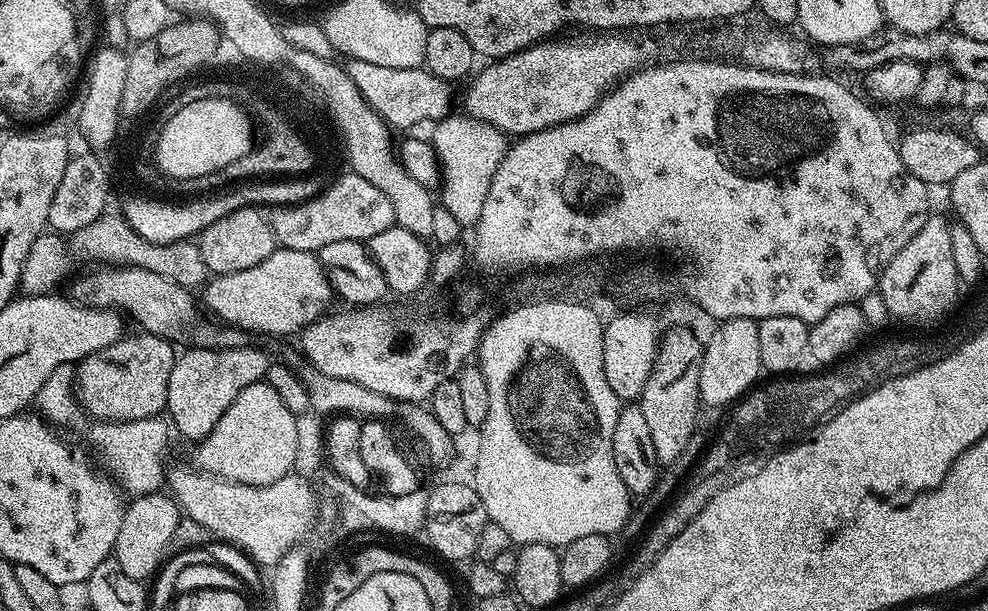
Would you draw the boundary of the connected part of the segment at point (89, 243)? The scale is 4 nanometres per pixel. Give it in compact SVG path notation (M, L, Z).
M106 212L99 216L89 226L73 233L72 240L75 252L82 258L92 259L98 264L151 270L189 290L203 285L208 276L201 250L195 241L179 240L166 244L148 242L140 234L134 233L133 228L117 213Z

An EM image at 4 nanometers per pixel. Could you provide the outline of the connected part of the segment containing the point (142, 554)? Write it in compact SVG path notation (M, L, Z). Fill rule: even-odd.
M163 491L151 492L145 496L137 496L127 501L122 518L122 527L118 530L118 542L114 549L114 559L130 578L141 582L157 575L164 564L167 553L167 542L174 535L182 513L171 495Z

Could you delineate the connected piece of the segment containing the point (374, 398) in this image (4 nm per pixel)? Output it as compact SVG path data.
M304 366L299 369L304 379L306 390L310 394L310 409L325 418L332 418L337 414L351 414L359 418L391 418L397 412L400 420L424 443L424 448L436 460L444 460L452 452L454 438L438 423L438 418L432 416L427 407L420 404L397 403L386 394L378 394L374 390L366 390L366 386L358 386L358 382L346 378L330 378L318 369Z

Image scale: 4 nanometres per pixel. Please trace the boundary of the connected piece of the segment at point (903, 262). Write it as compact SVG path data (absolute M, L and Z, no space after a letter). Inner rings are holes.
M936 214L929 215L922 230L918 230L918 234L890 258L878 285L889 317L896 319L897 316L908 324L928 324L946 315L956 300L956 288L958 277L950 254L950 224Z

